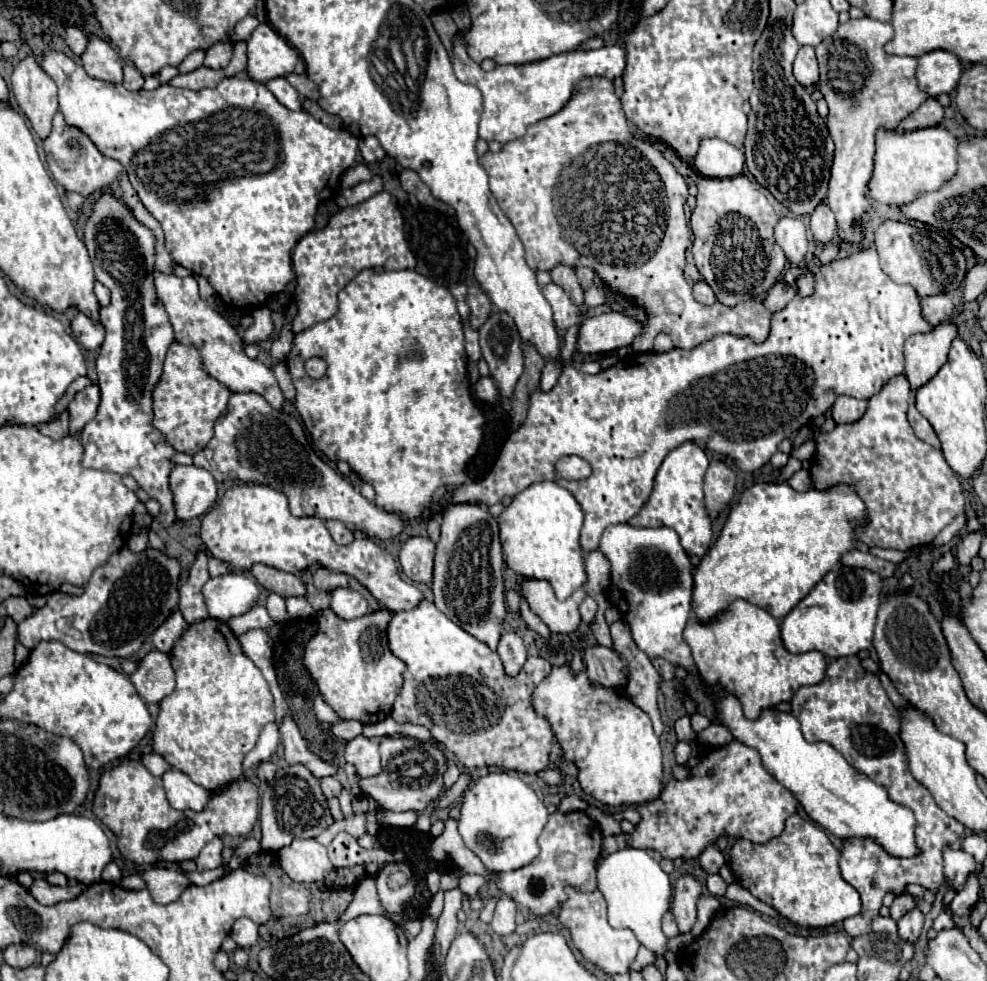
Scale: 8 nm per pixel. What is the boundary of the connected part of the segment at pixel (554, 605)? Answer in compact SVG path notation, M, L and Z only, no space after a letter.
M524 578L520 594L526 598L530 610L542 618L550 632L574 632L580 624L578 606L584 600L584 588L578 588L570 598L560 602L546 580Z

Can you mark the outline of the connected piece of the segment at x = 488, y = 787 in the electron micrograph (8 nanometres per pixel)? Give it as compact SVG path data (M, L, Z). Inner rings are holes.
M488 772L486 776L480 776L466 792L460 806L460 818L458 818L458 832L464 840L464 846L470 848L488 870L504 872L504 870L516 870L526 866L540 854L538 848L538 836L548 820L548 810L544 802L536 796L536 792L524 784L518 776L510 776L508 772Z

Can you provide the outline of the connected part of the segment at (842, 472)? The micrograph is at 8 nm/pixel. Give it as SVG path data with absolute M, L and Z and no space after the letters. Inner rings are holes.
M904 374L890 378L878 394L868 400L866 414L854 424L838 424L832 432L816 434L816 454L810 464L810 474L814 478L814 488L826 490L832 484L854 484L858 488L860 498L866 502L870 524L858 528L858 538L872 546L880 548L896 548L910 550L916 546L930 544L942 528L946 528L958 514L964 512L966 500L962 494L962 486L948 466L944 454L920 438L916 438L912 426L908 424L906 412L910 406L912 388Z

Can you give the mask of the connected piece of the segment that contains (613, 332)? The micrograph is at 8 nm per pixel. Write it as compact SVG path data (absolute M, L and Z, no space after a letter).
M606 312L600 316L586 318L580 326L578 350L584 354L612 352L622 346L630 346L634 338L644 332L646 324L634 316L620 312Z

